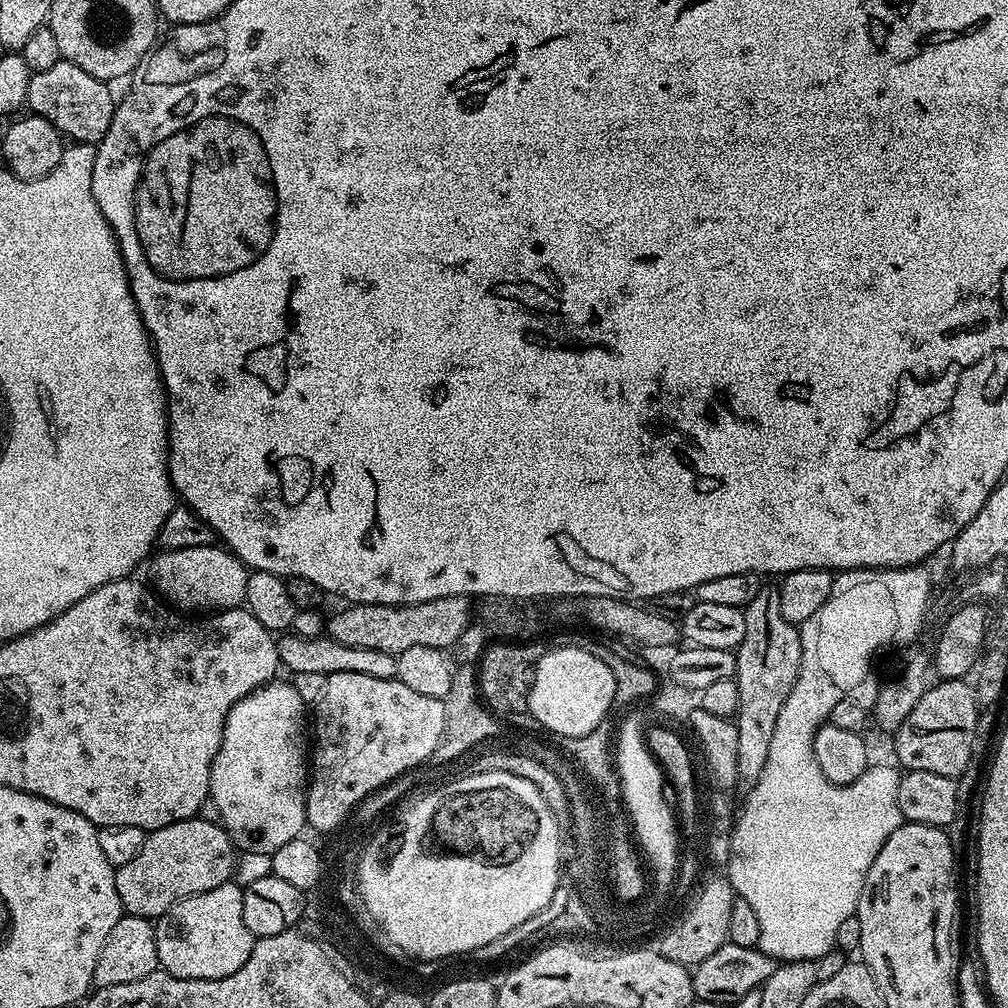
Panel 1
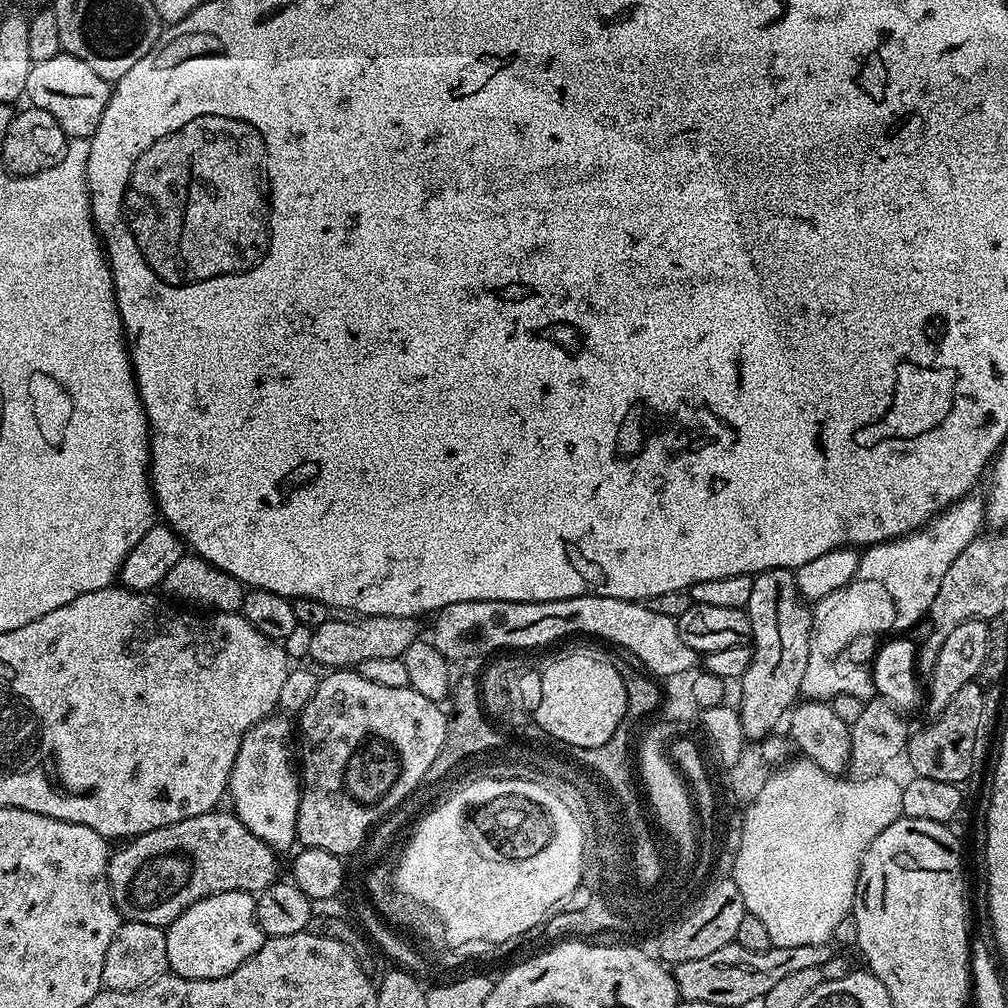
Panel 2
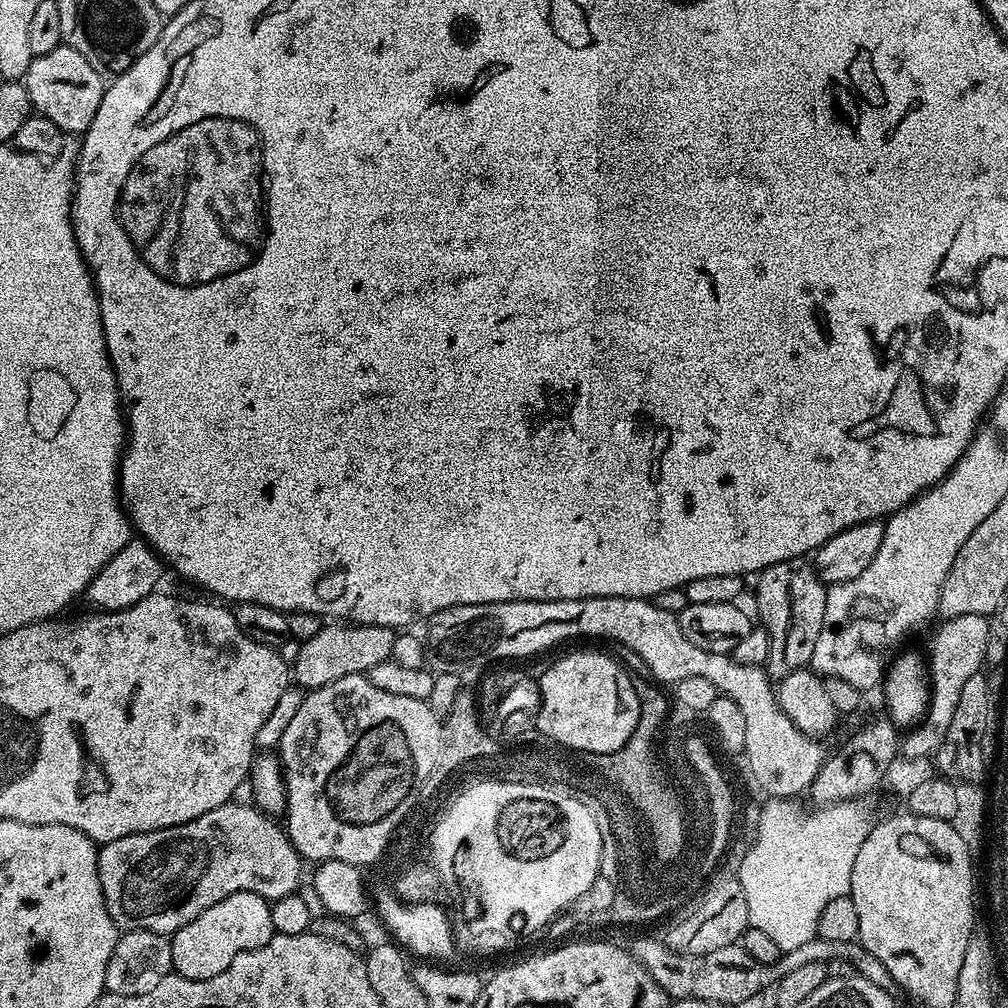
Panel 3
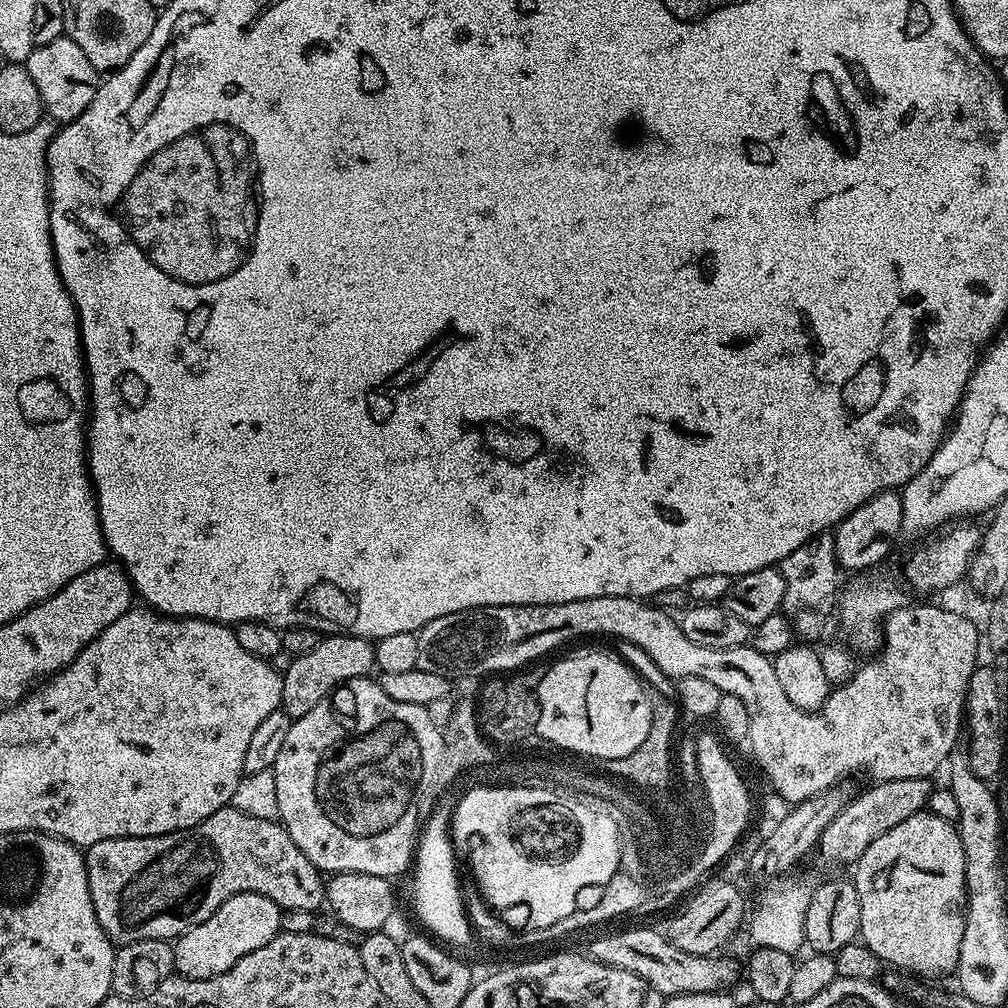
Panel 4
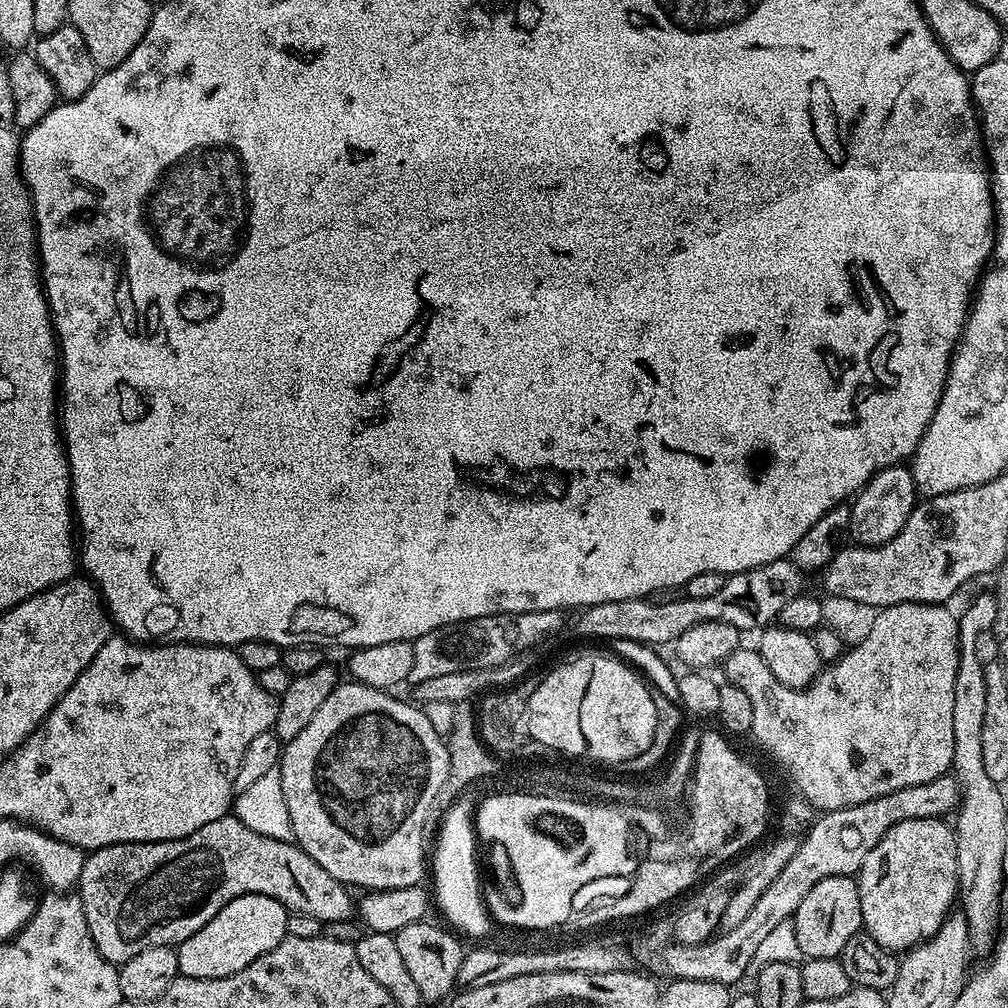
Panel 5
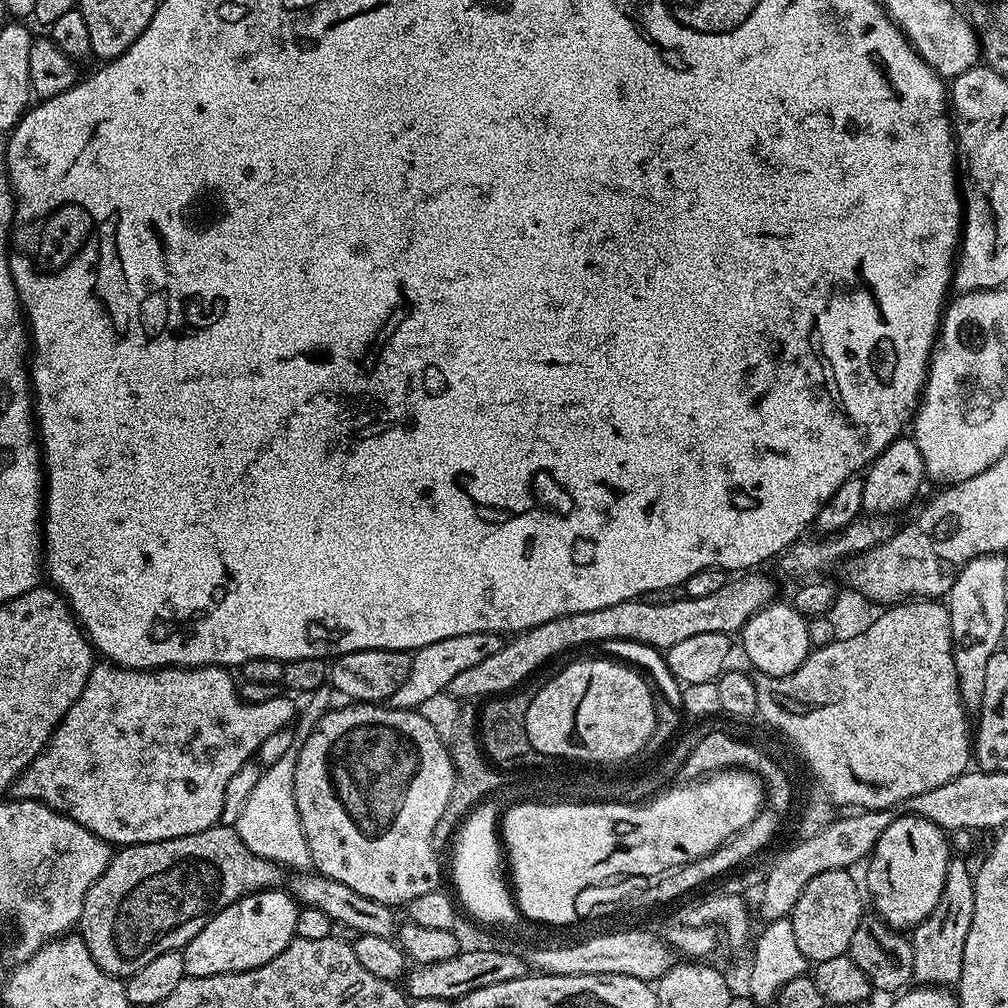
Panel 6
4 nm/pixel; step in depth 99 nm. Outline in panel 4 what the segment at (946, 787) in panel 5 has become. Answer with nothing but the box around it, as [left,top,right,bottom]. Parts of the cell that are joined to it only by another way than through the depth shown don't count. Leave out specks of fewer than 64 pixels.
[818,777,934,865]

